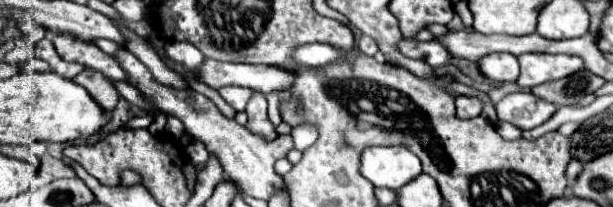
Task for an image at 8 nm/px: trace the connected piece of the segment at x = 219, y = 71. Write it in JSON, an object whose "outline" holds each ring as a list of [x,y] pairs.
{"outline":[[[204,59],[202,63],[202,83],[206,83],[212,89],[220,89],[226,85],[242,85],[258,89],[262,93],[272,93],[274,89],[290,87],[292,79],[294,75],[282,67],[238,65],[216,59]]]}

